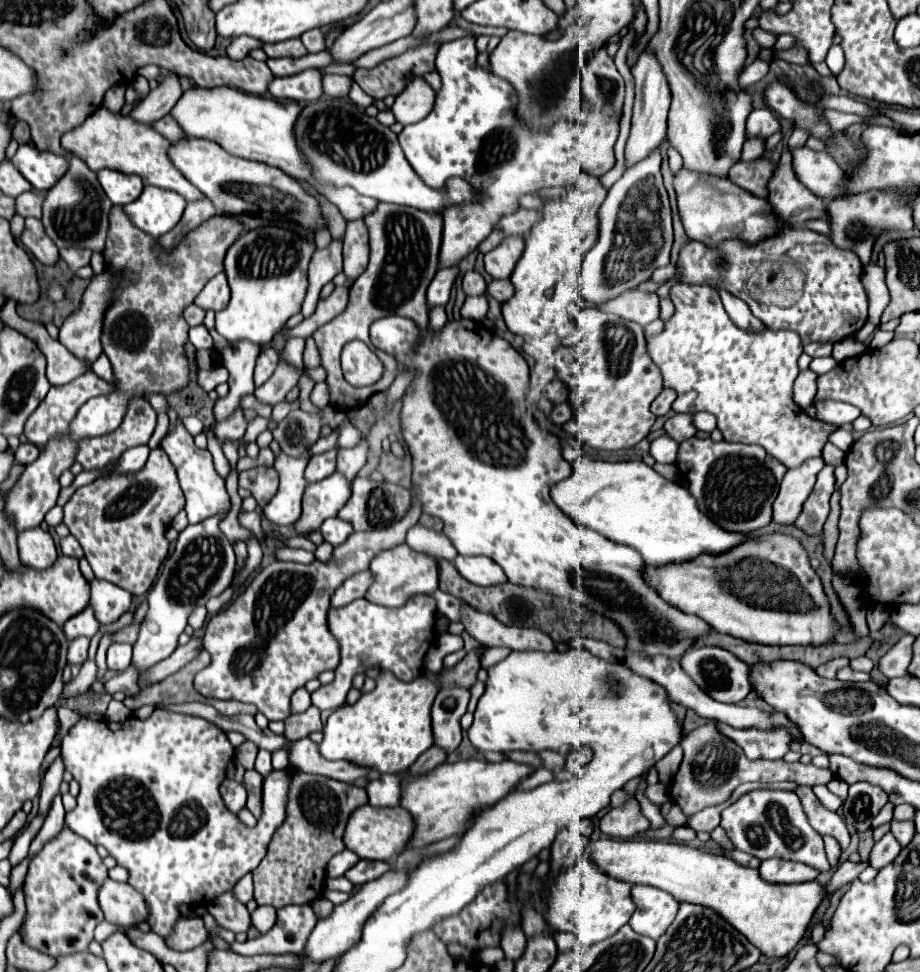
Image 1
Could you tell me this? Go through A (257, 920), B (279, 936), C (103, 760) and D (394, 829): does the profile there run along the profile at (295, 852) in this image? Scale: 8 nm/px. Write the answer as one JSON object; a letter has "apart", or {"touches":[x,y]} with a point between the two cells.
{"A":{"touches":[268,905]},"B":{"touches":[295,904]},"C":{"touches":[280,824]},"D":{"touches":[347,823]}}

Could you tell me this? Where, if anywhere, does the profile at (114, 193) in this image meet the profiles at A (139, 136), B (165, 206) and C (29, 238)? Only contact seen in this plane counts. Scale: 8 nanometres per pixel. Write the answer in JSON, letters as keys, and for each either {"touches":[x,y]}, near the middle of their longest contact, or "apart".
{"A":{"touches":[123,173]},"B":{"touches":[135,199]},"C":"apart"}

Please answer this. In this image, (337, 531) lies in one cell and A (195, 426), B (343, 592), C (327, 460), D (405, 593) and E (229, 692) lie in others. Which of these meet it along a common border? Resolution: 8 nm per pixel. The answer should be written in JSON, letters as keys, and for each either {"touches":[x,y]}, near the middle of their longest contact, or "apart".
{"A":"apart","B":"apart","C":"apart","D":"apart","E":{"touches":[345,541]}}

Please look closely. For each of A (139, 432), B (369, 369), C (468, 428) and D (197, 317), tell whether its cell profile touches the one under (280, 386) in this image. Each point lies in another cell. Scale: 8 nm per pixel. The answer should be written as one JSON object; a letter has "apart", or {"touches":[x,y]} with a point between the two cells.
{"A":"apart","B":"apart","C":"apart","D":"apart"}

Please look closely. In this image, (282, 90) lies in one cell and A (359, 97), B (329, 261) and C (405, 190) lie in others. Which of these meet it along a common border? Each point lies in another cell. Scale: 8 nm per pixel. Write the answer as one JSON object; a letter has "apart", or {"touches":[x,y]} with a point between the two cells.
{"A":"apart","B":"apart","C":{"touches":[312,101]}}

